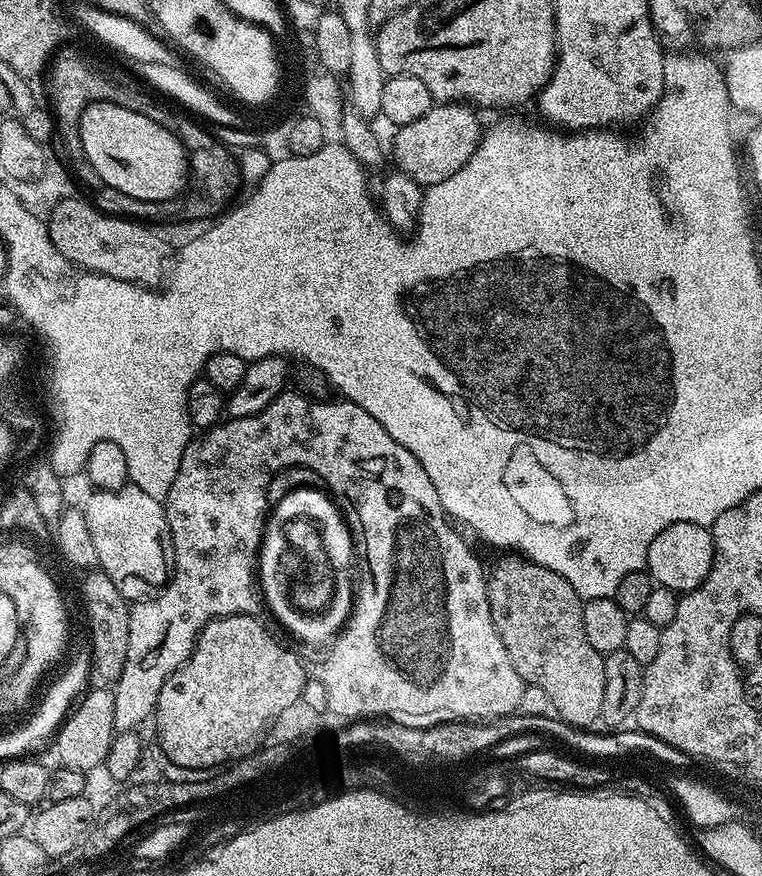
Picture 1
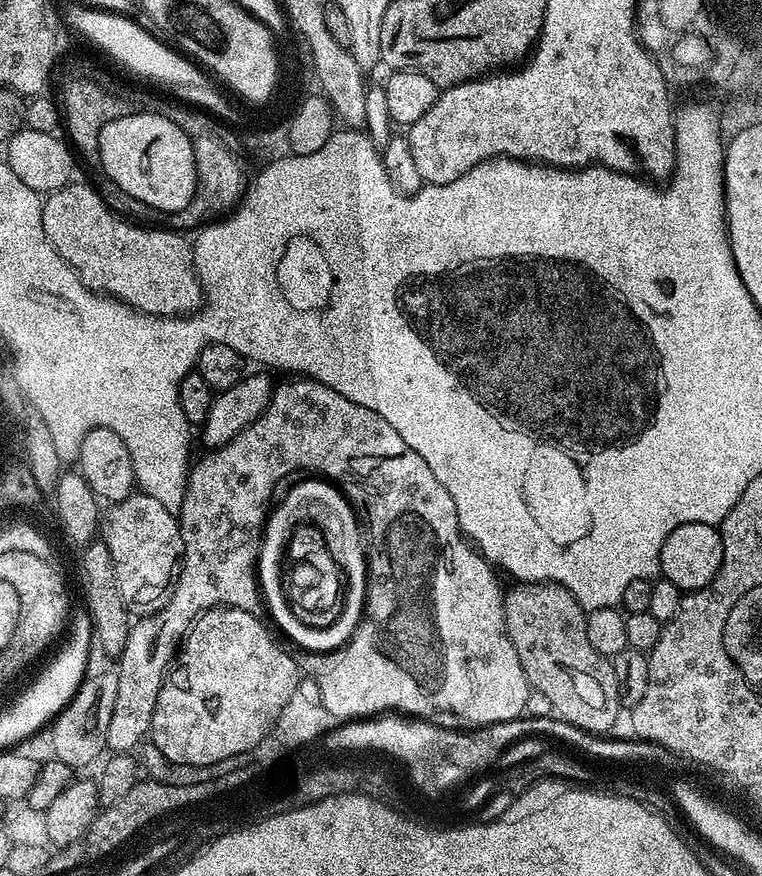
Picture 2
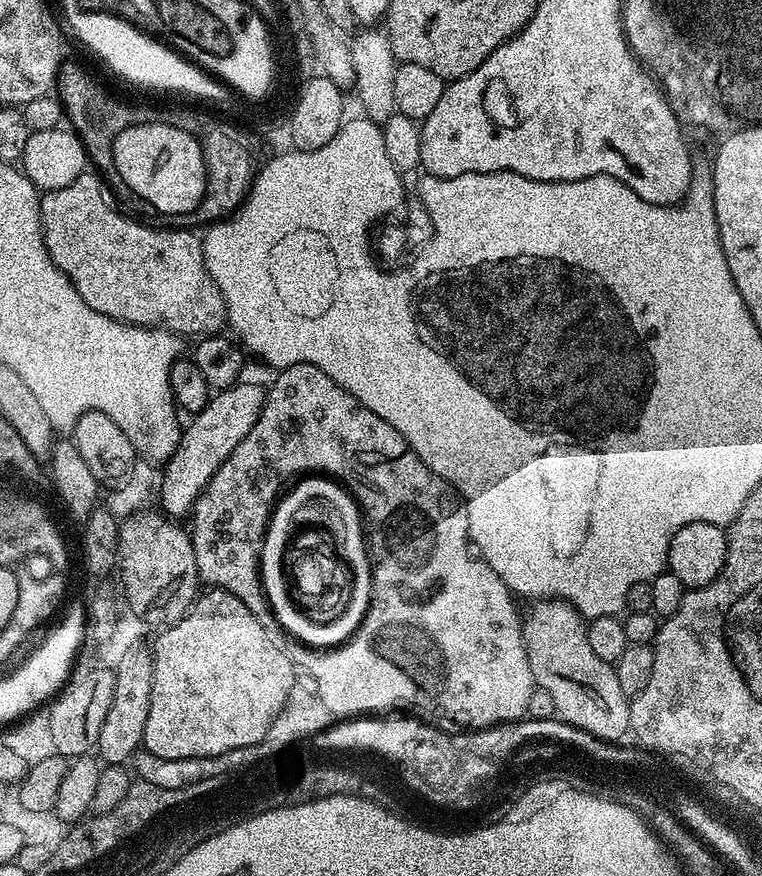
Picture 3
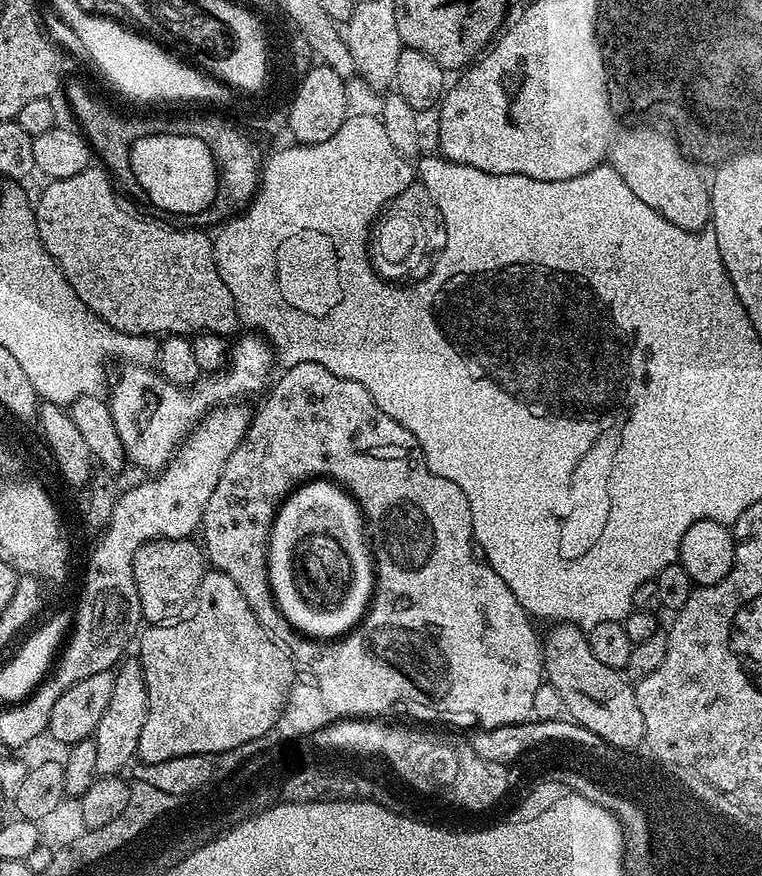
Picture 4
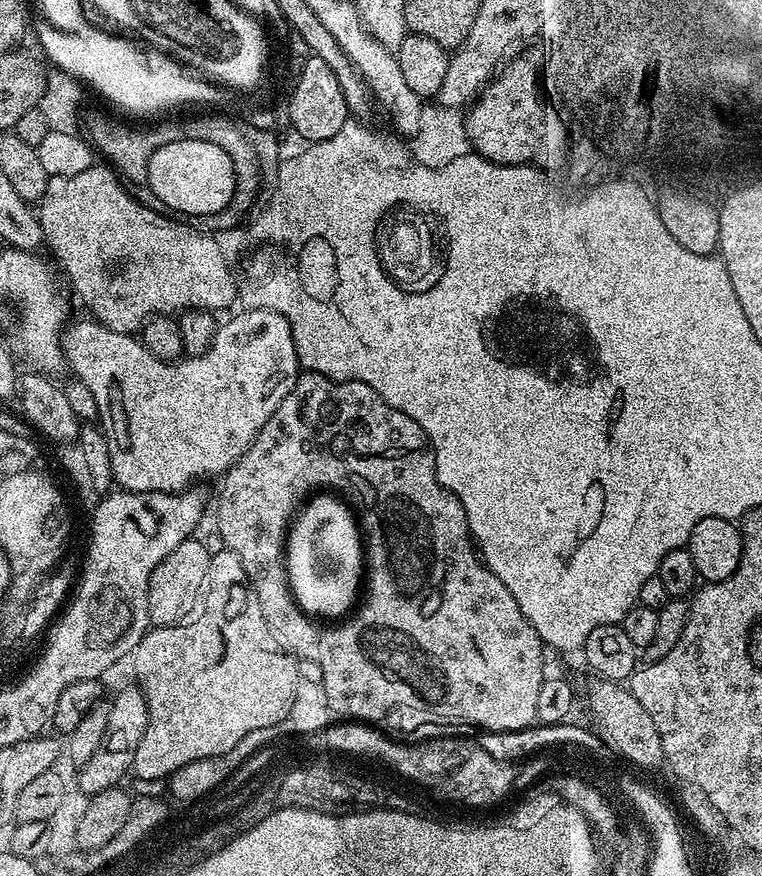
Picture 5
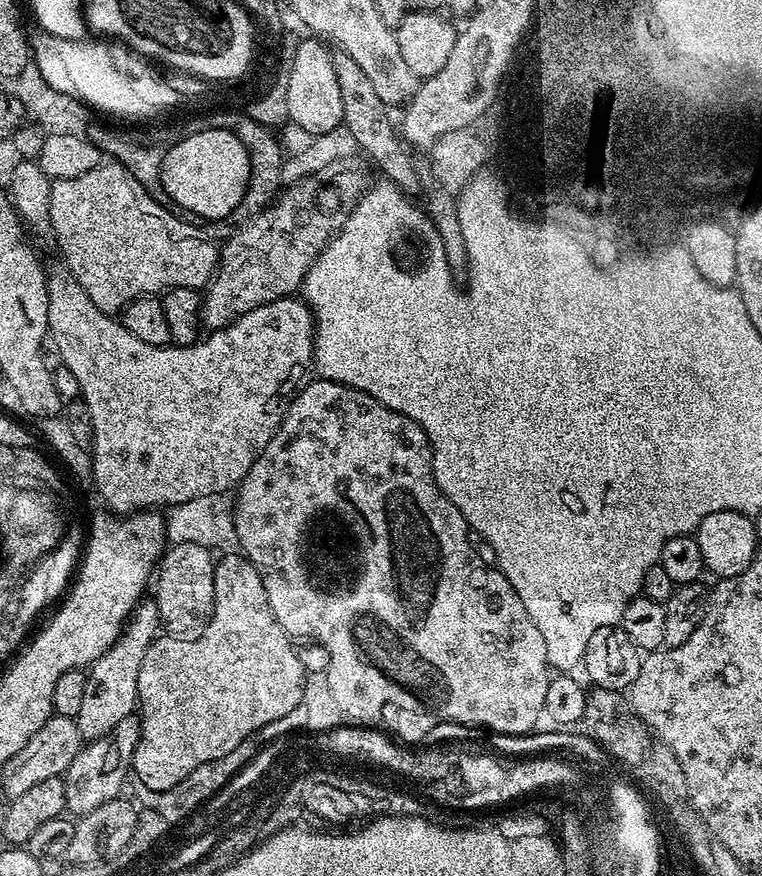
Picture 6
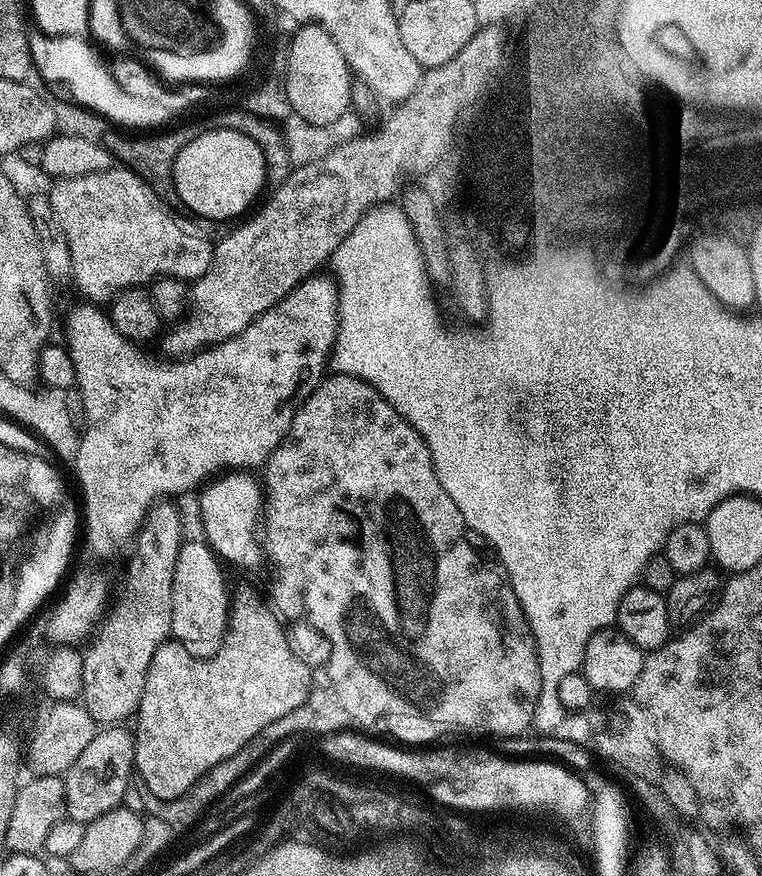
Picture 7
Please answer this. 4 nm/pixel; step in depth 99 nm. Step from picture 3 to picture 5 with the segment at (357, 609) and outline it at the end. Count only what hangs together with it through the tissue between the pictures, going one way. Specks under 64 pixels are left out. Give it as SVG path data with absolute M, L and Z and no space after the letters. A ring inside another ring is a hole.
M332 494L313 495L295 513L284 546L284 565L288 567L288 585L292 596L296 600L296 605L313 618L343 617L357 603L358 593L362 588L362 573L366 568L366 556L362 551L362 532L353 509L343 499L328 495ZM326 554L328 554L328 564L332 554L332 568L328 568L328 576L326 576Z

